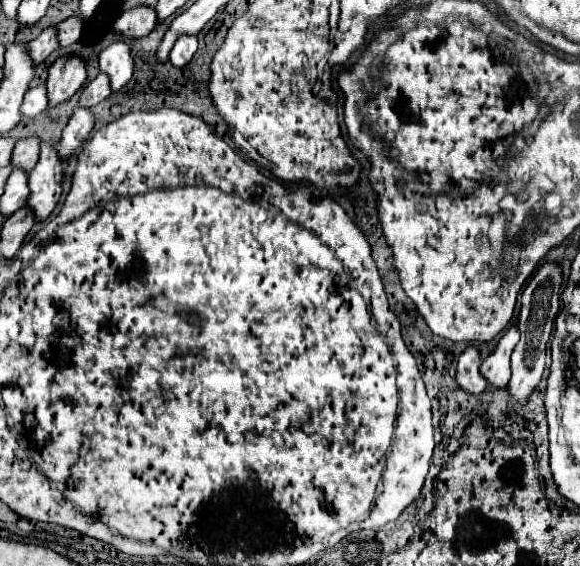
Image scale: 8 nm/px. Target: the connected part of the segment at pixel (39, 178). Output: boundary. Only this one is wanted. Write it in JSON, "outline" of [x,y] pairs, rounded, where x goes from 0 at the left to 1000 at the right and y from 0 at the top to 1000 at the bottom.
{"outline":[[[74,251],[71,279],[50,307],[53,343],[47,353],[64,392],[81,389],[91,367],[98,364],[105,346],[105,325],[109,325],[109,286],[98,272],[98,261],[91,254]]]}

